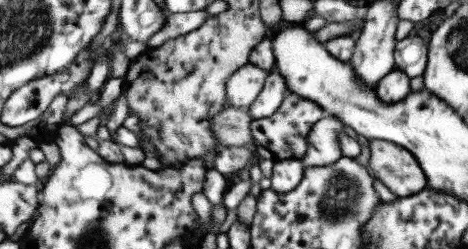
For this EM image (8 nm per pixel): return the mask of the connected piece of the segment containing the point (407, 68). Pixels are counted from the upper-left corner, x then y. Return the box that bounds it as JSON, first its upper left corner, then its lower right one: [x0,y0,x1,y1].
[394,37,429,78]

